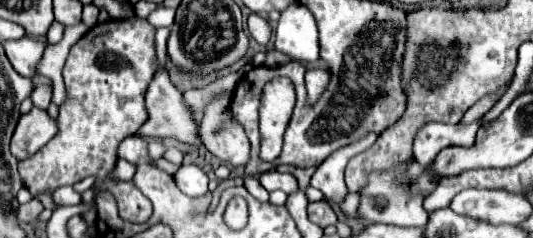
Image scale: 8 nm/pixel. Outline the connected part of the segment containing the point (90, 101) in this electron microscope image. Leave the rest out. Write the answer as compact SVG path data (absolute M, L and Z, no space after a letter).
M143 18L95 24L71 48L63 68L67 100L59 108L59 132L35 156L19 162L21 178L33 196L39 192L53 192L65 184L75 184L85 176L97 176L95 186L117 196L123 220L149 220L151 202L133 186L133 182L113 182L109 174L117 162L119 142L137 134L147 120L145 92L155 70L153 26Z

